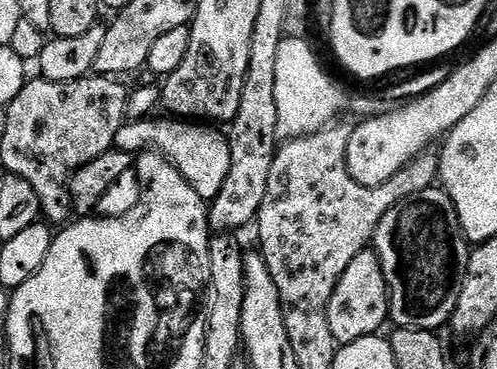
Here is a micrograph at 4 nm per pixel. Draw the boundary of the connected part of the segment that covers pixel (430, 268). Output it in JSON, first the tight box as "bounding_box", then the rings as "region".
{"bounding_box":[373,190,473,331],"region":[[[422,190],[385,212],[381,224],[377,224],[373,249],[381,260],[389,288],[390,321],[400,330],[442,331],[457,308],[473,249],[447,191]]]}

